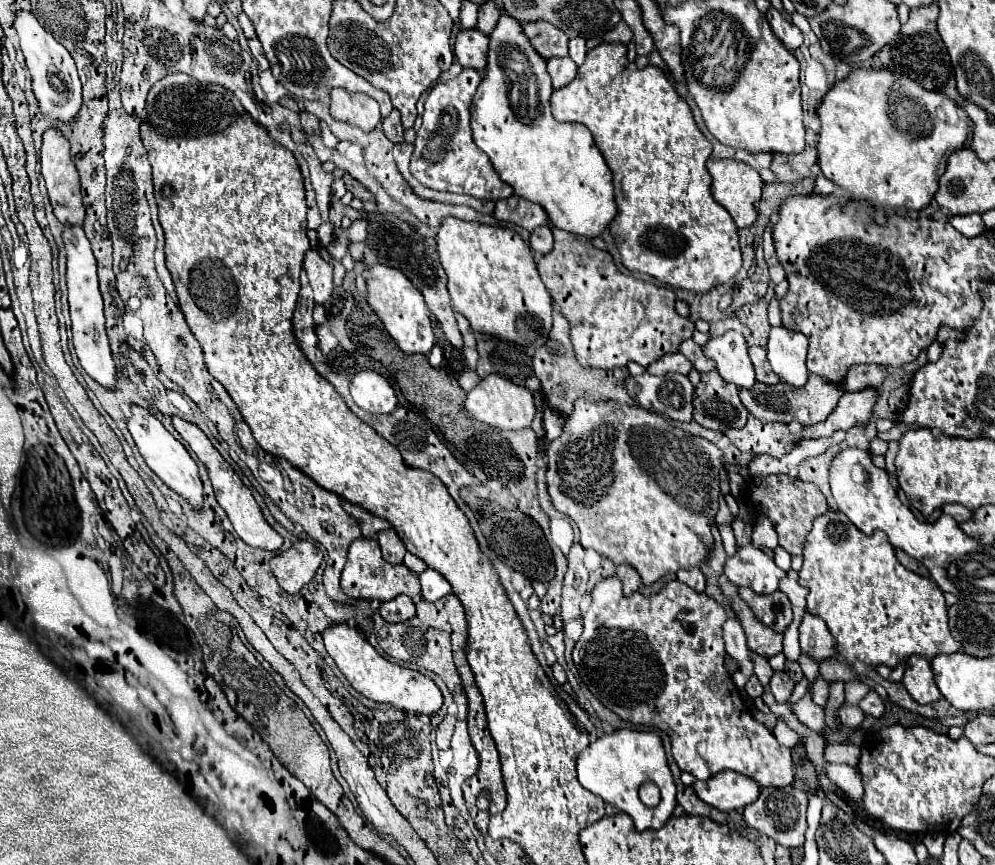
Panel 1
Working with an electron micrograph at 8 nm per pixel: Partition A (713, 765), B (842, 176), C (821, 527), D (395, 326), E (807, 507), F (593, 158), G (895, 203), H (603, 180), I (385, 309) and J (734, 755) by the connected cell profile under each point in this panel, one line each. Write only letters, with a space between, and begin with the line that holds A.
A J
B G
C
D I
E
F H

